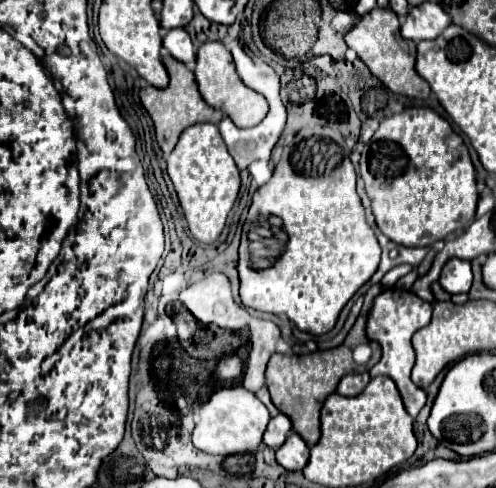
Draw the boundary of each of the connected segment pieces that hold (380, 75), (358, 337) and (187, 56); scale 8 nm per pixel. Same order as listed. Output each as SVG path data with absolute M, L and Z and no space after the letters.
M374 8L366 12L358 24L344 36L346 44L356 50L358 58L370 68L370 72L392 92L408 98L428 98L430 86L414 70L416 44L400 36L398 16L390 8Z
M358 316L356 328L346 336L344 344L334 350L320 350L314 354L274 354L268 362L266 370L266 386L270 390L272 404L290 418L294 432L298 432L308 446L314 446L320 438L320 408L324 400L336 390L340 378L348 372L356 372L356 364L352 360L352 348L358 344L370 344L366 338L364 318Z
M174 28L168 30L168 34L164 36L164 48L180 62L184 62L186 66L192 66L196 62L196 50L192 46L192 40L188 36L188 32L184 28Z

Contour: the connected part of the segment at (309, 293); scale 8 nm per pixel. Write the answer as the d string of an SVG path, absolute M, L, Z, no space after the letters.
M302 130L300 134L296 134L294 142L290 146L284 148L280 162L276 164L274 176L260 186L254 196L252 196L252 204L248 210L248 218L242 226L242 244L240 244L240 260L238 260L238 274L240 274L240 298L242 304L260 312L268 312L268 314L286 314L302 332L310 332L310 334L326 334L334 328L340 310L344 308L344 304L354 296L354 292L370 280L370 276L376 272L378 262L380 262L380 244L372 232L372 228L366 222L366 214L364 214L364 206L360 202L360 196L356 194L356 170L348 158L348 154L344 152L342 144L342 136L340 132L326 132L324 136L312 132L312 130Z

